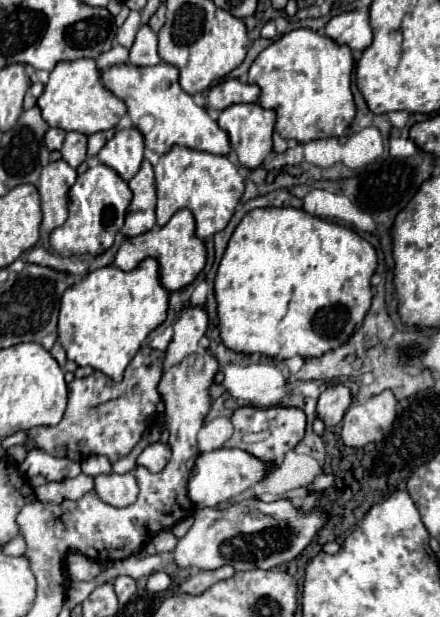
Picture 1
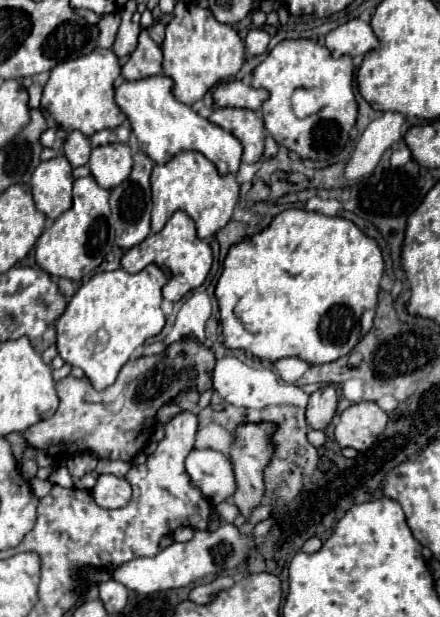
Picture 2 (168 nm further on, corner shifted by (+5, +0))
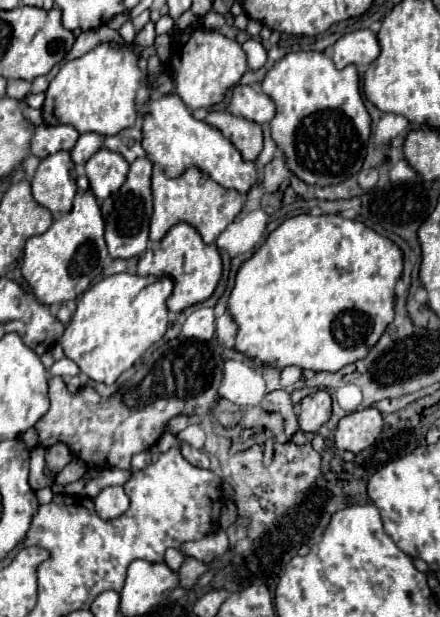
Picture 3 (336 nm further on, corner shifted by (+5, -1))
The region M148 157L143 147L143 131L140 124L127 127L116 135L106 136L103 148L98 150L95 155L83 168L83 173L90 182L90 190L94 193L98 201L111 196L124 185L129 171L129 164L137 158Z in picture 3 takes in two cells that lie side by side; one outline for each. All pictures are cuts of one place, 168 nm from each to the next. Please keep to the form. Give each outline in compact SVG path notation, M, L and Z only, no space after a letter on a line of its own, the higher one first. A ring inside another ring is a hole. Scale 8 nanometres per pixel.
M140 124L127 127L116 135L106 136L103 148L120 153L129 164L137 158L148 157L143 147L143 131Z
M102 148L83 168L83 173L90 182L90 190L98 201L111 196L124 185L129 171L129 163L120 155Z

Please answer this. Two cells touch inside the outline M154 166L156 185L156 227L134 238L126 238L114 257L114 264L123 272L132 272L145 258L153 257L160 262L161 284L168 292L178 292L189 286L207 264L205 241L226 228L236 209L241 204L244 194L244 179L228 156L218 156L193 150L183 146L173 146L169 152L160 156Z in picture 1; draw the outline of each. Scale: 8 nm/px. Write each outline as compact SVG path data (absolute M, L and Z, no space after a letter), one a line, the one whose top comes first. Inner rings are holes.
M173 146L160 157L154 166L156 225L165 226L175 212L186 208L195 218L196 234L200 240L206 241L226 228L241 204L245 189L244 179L238 168L229 161L229 157L183 146Z
M188 209L175 212L171 220L162 227L154 227L134 238L126 238L114 257L114 264L123 272L132 272L145 258L153 257L160 262L161 284L168 292L178 292L189 286L207 264L205 241L196 234L195 218Z

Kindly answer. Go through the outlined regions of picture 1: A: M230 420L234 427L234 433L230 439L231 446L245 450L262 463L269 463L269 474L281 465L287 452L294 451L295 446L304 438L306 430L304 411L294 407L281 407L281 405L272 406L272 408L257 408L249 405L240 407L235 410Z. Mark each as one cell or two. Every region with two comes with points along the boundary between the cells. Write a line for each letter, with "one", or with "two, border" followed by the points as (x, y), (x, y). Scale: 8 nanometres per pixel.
A: one

